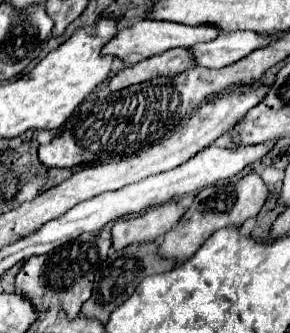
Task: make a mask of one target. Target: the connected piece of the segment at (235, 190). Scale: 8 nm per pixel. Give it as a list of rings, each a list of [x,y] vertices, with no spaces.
[[[248,173],[246,177],[242,177],[238,183],[218,183],[212,187],[202,189],[192,207],[184,213],[184,217],[178,221],[176,227],[172,227],[166,235],[164,241],[160,245],[160,255],[168,257],[168,259],[176,259],[176,261],[186,261],[190,259],[200,245],[218,229],[228,227],[228,225],[236,225],[240,227],[246,219],[256,217],[258,211],[262,209],[264,201],[268,195],[268,187],[266,183],[260,179],[260,175],[256,173]]]

